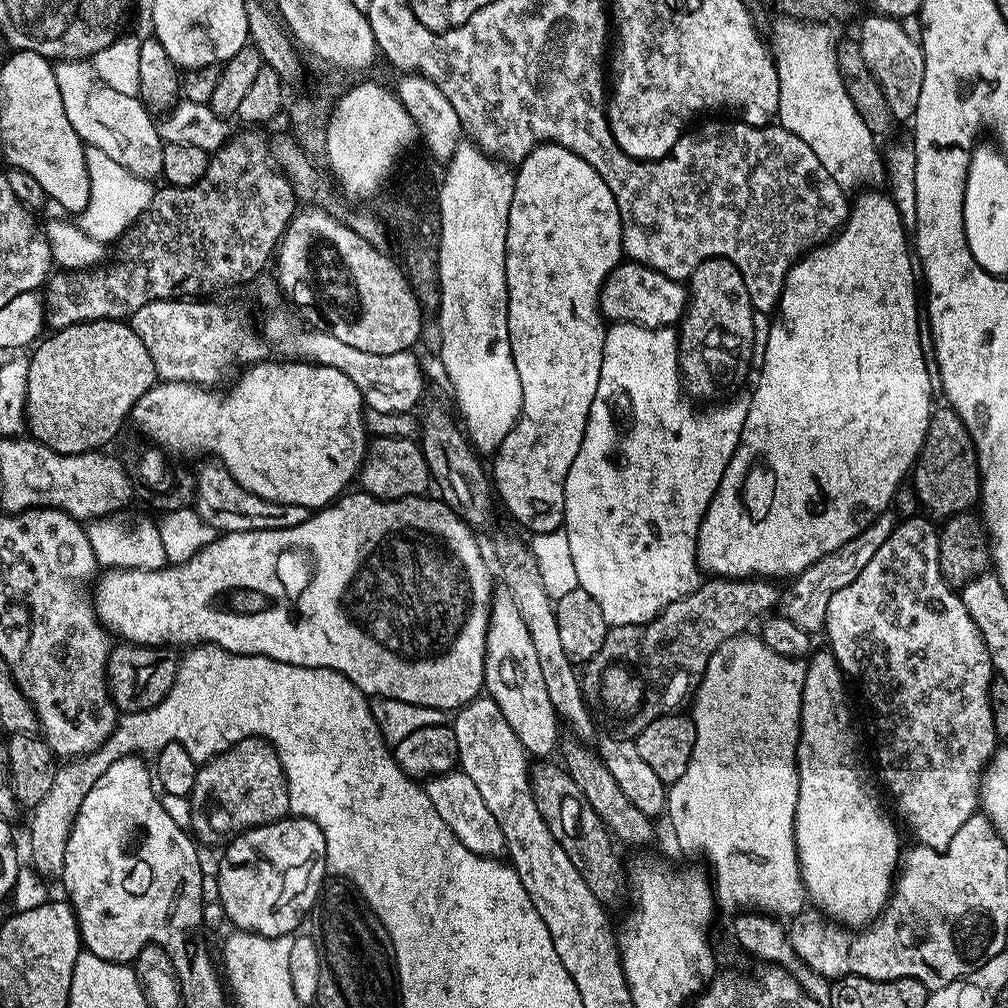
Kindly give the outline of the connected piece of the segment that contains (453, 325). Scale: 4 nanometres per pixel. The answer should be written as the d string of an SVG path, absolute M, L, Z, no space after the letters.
M462 142L456 147L456 153L452 155L447 163L448 168L444 172L444 185L438 188L438 203L440 205L440 311L438 323L442 330L442 350L438 353L438 360L456 391L456 402L460 406L460 414L463 425L466 427L466 434L477 453L495 454L506 442L506 434L514 430L514 426L520 417L522 410L522 381L518 378L518 366L514 366L514 358L510 350L510 334L508 333L508 287L506 286L506 226L510 214L510 198L512 197L513 173L499 160L493 160L481 152L475 144Z

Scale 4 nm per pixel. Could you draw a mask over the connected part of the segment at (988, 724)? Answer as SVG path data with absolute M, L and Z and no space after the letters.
M917 514L911 520L900 520L886 542L879 547L874 558L871 558L866 568L862 570L862 574L859 574L854 582L843 586L842 590L838 590L830 598L822 632L823 635L828 635L827 651L832 653L849 681L857 680L860 683L860 692L864 695L869 710L872 711L872 720L876 723L876 736L880 739L880 745L876 748L876 760L880 763L881 777L879 776L879 779L882 784L882 779L884 779L884 784L888 787L893 802L896 803L897 813L895 812L895 815L898 817L899 823L903 827L905 824L912 831L912 836L916 839L913 841L917 845L943 850L946 846L950 846L954 834L958 834L958 830L962 830L963 824L971 816L977 815L984 770L996 752L998 737L994 730L994 714L990 714L990 694L988 693L994 679L992 659L986 650L980 631L974 626L974 618L970 618L966 606L960 600L959 591L954 590L953 585L944 581L938 558L939 541L940 534L937 525L931 519Z

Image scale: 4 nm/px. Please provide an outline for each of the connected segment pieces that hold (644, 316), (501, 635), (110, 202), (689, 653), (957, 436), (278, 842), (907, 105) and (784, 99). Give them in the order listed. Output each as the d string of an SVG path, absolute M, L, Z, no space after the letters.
M622 262L602 286L600 315L608 322L641 324L643 328L670 328L683 320L688 298L687 287L681 281L666 278L666 274L645 264Z
M506 586L497 587L492 597L492 616L488 619L486 636L483 691L487 699L495 702L498 710L506 714L510 730L518 734L518 740L522 742L529 757L548 758L551 752L557 751L562 739L561 725L554 706L550 706L546 682L542 682L542 666L538 666L538 653L534 650L534 642L530 642L530 630L526 630L526 622L522 622L522 614L518 614L518 606Z
M85 147L84 157L86 170L90 174L90 202L86 202L86 210L78 214L78 223L86 235L108 246L111 240L119 241L133 222L150 207L154 188L141 176L130 174L126 166L118 166L118 162L114 162L106 150Z
M708 578L686 598L670 602L670 606L663 608L660 615L655 616L648 624L609 627L602 653L604 669L600 672L600 700L604 703L605 710L614 719L621 720L629 728L629 733L635 734L660 716L667 716L673 710L679 709L676 707L684 699L687 701L694 690L699 688L700 681L704 679L704 671L712 661L712 655L728 640L747 633L752 623L755 625L777 607L782 592L776 588L779 587L767 578Z
M937 407L928 419L926 438L910 473L910 483L920 499L921 509L937 521L943 522L949 516L957 516L960 512L977 507L980 498L980 463L970 430L966 430L962 418L958 418L953 408Z
M285 818L273 824L248 829L241 836L234 837L223 852L220 869L216 872L216 892L220 895L220 904L229 922L236 924L232 926L242 932L253 932L270 938L292 936L303 920L305 923L320 897L320 889L326 883L328 859L326 838L322 838L322 830L314 822L303 818Z
M871 14L864 20L860 28L858 43L862 50L862 58L866 58L866 66L878 78L878 86L882 86L882 94L886 94L886 102L890 102L890 110L897 121L907 121L915 117L918 97L922 95L922 74L924 73L924 49L917 37L904 29L905 25L891 16Z
M780 18L776 24L776 44L774 52L778 57L776 73L780 79L780 110L778 113L779 127L790 134L802 138L810 150L814 150L814 158L826 166L828 172L840 172L838 186L844 189L844 92L846 86L840 77L840 66L836 46L838 35L832 24L818 24Z

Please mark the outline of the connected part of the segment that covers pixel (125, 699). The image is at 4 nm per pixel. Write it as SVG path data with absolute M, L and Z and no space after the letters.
M120 642L112 649L112 657L108 659L108 679L110 695L121 713L149 712L156 708L158 702L170 694L176 682L178 656L171 647L153 646L150 644L129 644Z

